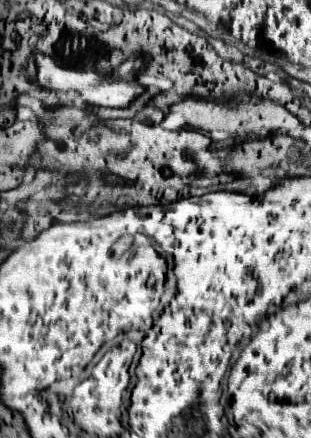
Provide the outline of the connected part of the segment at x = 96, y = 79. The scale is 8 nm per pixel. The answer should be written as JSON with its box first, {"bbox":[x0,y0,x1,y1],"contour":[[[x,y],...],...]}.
{"bbox":[34,52,150,108],"contour":[[[34,52],[34,66],[36,66],[36,76],[34,76],[34,82],[46,90],[46,104],[62,104],[56,94],[58,92],[68,92],[68,90],[74,90],[82,96],[82,104],[84,106],[96,106],[96,108],[128,108],[142,92],[144,92],[144,86],[136,80],[138,74],[142,70],[148,68],[148,62],[150,62],[150,56],[144,54],[144,52],[134,52],[130,54],[116,70],[112,72],[106,72],[106,74],[100,74],[96,70],[78,70],[78,68],[62,68],[62,66],[56,66],[52,62],[52,58],[48,58],[48,54],[42,54],[42,52]]]}

